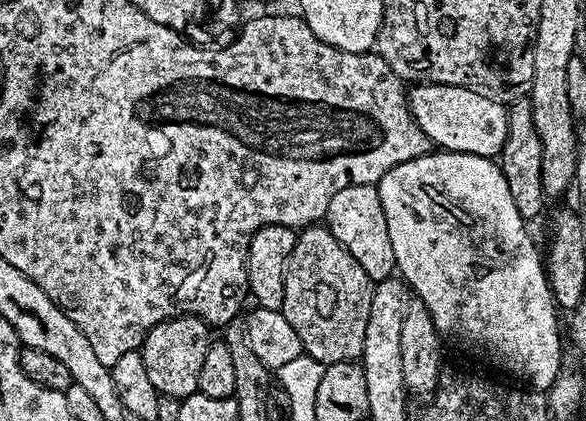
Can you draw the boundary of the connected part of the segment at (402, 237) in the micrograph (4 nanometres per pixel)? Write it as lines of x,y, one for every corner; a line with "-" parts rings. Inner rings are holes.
439,149
389,169
377,186
398,274
414,294
419,294
418,302
429,309
440,336
448,335
488,355
501,370
519,379
531,379
534,390
550,391
563,355
559,348
560,312
547,282
541,251
539,255
527,232
528,224
517,213
502,166
494,158

